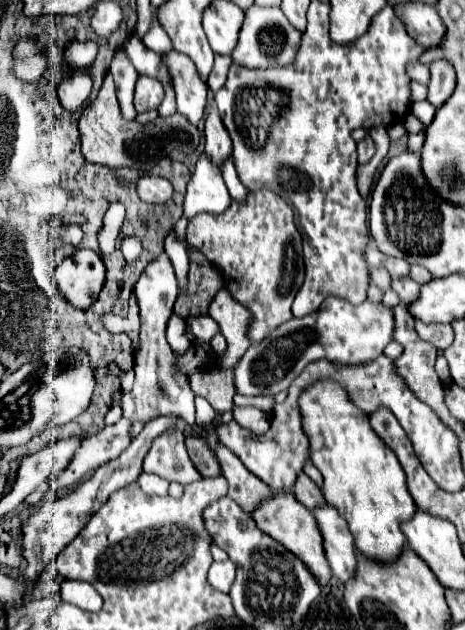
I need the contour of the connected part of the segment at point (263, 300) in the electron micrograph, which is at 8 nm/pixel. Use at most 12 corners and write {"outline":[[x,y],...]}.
{"outline":[[267,188],[193,216],[261,342],[293,318],[305,276],[291,206]]}

